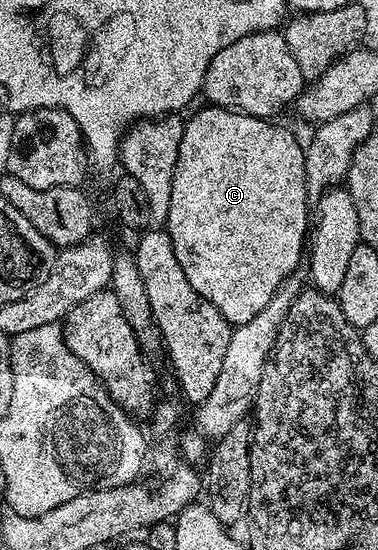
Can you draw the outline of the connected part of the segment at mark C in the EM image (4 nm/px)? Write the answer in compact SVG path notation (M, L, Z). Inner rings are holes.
M207 107L196 113L184 126L184 138L180 144L180 164L176 167L176 178L172 188L172 202L166 222L166 232L172 241L174 255L178 255L178 263L182 271L186 271L186 279L190 279L190 287L202 295L227 319L229 325L240 326L254 319L263 311L268 303L281 292L280 284L300 265L300 256L304 253L304 236L308 233L308 189L310 182L307 173L305 146L288 129L280 125L272 125L271 120L263 117L251 117L245 113L235 113L232 109Z

